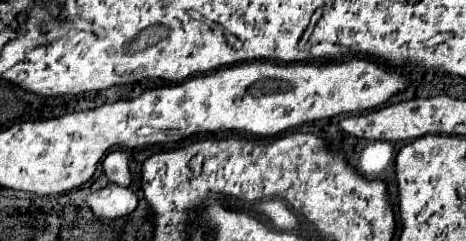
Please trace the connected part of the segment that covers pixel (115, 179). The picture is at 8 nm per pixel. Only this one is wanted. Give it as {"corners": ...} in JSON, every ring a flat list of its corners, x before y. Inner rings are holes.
{"corners":[[111,151,105,159,103,159,103,173,107,175,107,179,115,185,121,187,129,187,131,183,131,171,129,171,129,159,123,151]]}

